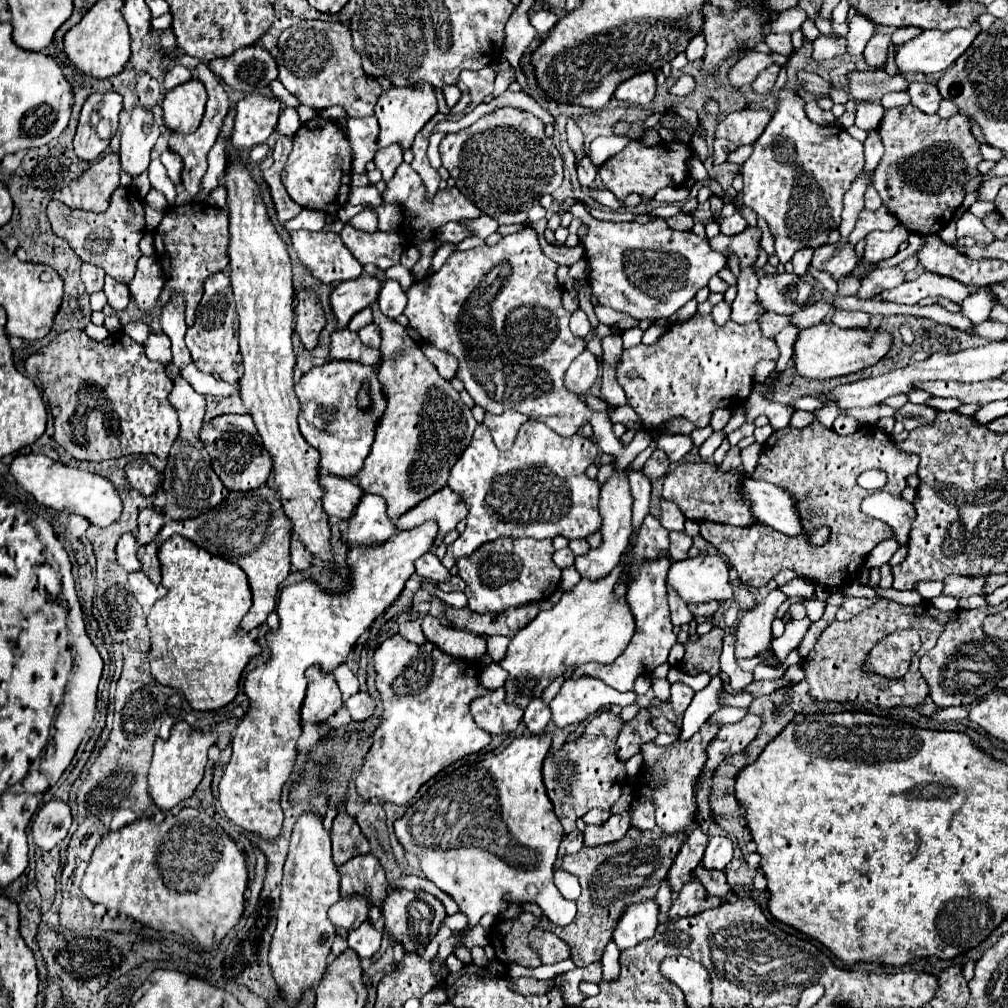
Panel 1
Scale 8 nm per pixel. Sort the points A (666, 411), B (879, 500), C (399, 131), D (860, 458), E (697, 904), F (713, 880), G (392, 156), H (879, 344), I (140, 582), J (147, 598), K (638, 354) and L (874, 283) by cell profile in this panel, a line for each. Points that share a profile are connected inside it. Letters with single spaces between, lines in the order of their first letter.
A K
B
C
D
E
F
G
H
I J
L

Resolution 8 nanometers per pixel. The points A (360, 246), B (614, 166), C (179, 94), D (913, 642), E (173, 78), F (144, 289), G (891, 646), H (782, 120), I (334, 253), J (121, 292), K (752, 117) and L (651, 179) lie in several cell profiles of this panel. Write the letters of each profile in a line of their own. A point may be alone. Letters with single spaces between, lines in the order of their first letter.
A
B L
C
D G
E
F
H
I
J
K

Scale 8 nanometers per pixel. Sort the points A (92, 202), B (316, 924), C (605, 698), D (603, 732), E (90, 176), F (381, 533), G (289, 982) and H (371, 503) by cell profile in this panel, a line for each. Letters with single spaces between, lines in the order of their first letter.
A E
B G
C
D
F H

